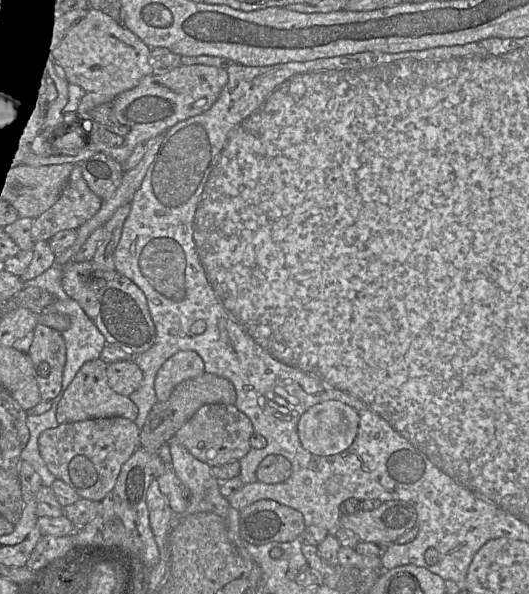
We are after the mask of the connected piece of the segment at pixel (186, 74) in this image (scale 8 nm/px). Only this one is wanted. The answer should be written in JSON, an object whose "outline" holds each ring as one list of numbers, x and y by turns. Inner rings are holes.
{"outline":[[182,65,163,75,142,78,133,89,122,92,111,103,92,111,93,122,124,139,121,147,108,147,101,153,122,165,138,144,146,143,178,122,210,109,227,82,227,70,208,65]]}

